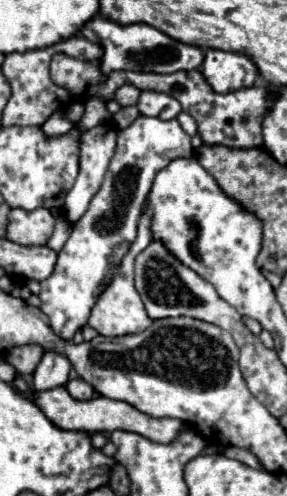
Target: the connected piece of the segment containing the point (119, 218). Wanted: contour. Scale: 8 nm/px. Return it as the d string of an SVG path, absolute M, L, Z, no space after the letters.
M138 116L128 128L118 132L118 146L98 194L92 198L86 214L72 226L70 238L58 252L54 272L40 282L40 310L48 314L52 330L60 338L72 340L74 332L88 322L98 296L112 282L122 258L136 240L138 220L156 174L172 160L190 156L194 156L194 148L178 120L164 122Z

